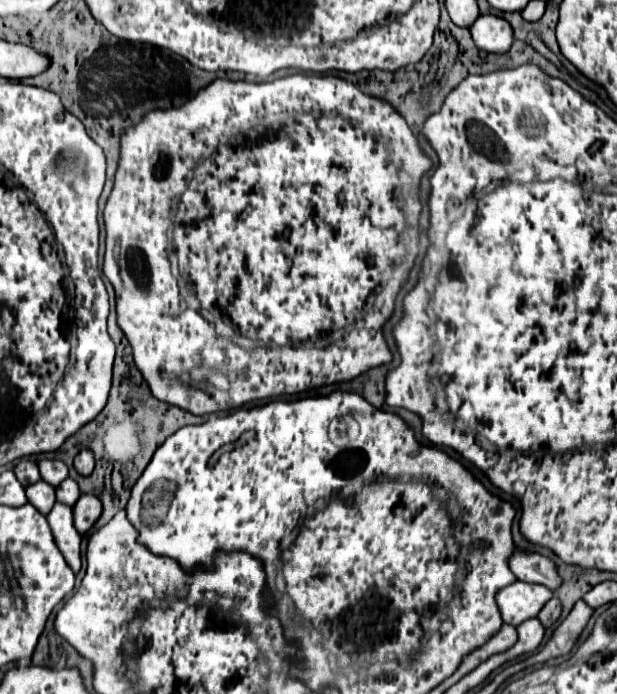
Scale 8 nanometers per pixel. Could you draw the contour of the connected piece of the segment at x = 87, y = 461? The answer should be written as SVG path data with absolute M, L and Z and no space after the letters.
M88 449L80 451L80 453L76 455L76 459L74 459L74 467L76 467L76 471L78 471L80 475L88 477L88 475L92 473L92 469L94 469L94 455L92 455L92 451L88 451Z

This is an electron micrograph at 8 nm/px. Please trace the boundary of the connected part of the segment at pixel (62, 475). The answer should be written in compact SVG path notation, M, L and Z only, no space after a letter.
M48 459L40 461L38 467L40 467L42 481L46 481L52 487L58 487L68 477L68 467L62 461L58 461L58 459L54 459L54 461L48 461Z

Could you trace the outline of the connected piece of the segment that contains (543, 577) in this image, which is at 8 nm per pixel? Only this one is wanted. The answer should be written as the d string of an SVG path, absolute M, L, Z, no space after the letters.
M516 551L510 559L510 567L520 581L544 585L550 591L556 591L556 587L560 587L560 575L556 571L556 565L548 557Z

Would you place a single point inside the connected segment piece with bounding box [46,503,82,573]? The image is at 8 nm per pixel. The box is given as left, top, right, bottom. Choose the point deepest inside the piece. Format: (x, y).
(67, 538)

